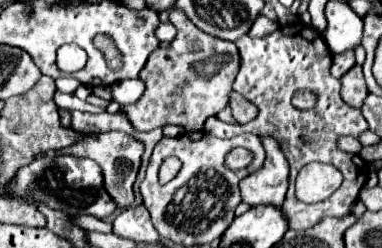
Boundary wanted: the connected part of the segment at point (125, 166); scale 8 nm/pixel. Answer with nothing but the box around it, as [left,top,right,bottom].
[36,131,144,209]

